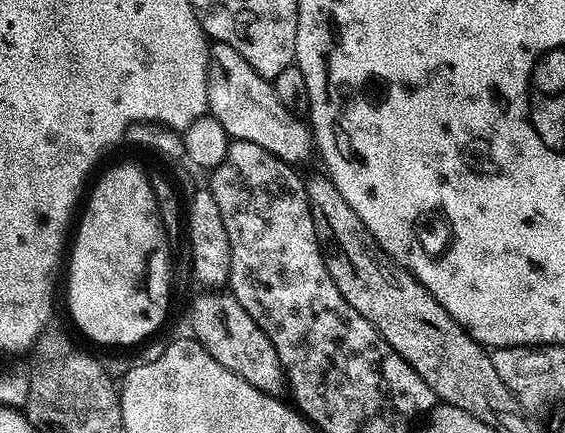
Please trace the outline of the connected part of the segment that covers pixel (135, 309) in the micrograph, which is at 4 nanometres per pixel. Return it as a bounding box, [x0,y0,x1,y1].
[66,164,170,344]

